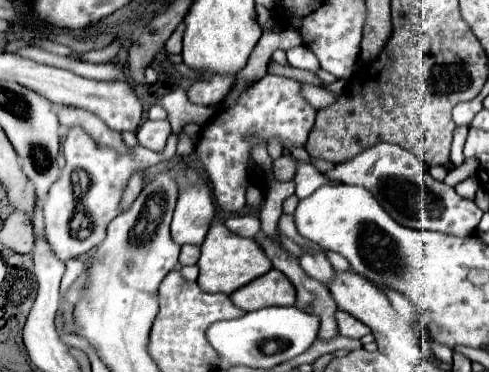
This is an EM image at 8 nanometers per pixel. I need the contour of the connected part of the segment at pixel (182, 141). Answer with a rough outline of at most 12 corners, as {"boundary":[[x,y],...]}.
{"boundary":[[184,133],[179,134],[176,156],[187,157],[194,144]]}

